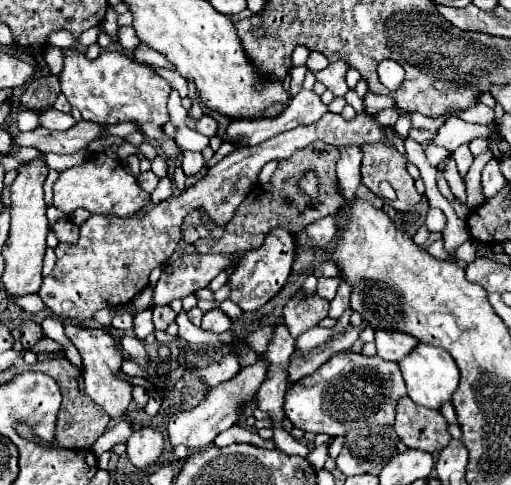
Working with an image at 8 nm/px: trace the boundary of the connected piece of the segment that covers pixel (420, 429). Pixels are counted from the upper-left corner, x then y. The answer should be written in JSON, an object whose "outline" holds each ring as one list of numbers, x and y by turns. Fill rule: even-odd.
{"outline":[[401,397,395,411,395,431,407,447,437,453,449,443,447,421,437,409,427,409,409,397]]}

